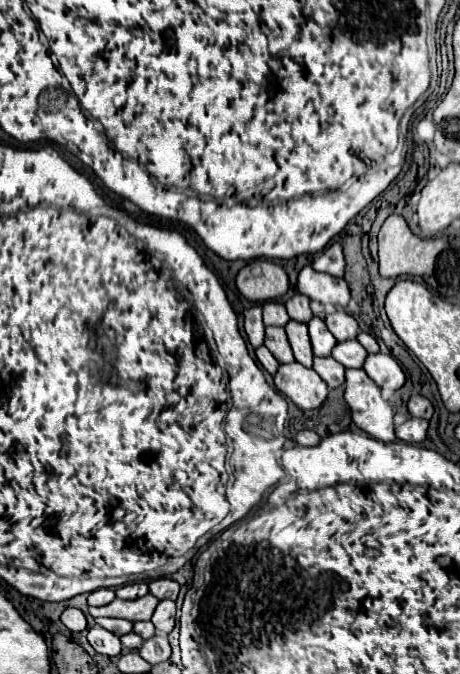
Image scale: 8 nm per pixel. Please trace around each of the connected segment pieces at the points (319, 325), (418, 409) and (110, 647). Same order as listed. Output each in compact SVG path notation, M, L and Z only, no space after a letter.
M313 318L309 322L309 336L315 356L331 356L331 350L335 348L337 340L333 338L333 334L329 332L329 328L321 318Z
M413 394L411 398L409 398L409 412L411 412L411 416L413 418L425 418L425 420L431 420L431 416L433 416L433 406L431 406L431 402L425 398L425 396L421 396L421 394Z
M93 626L87 634L87 640L95 648L95 652L99 652L103 656L115 658L121 654L121 640L113 632L107 632L101 626Z

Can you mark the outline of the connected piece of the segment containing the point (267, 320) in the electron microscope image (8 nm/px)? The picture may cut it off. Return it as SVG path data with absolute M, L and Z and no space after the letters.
M265 302L263 304L263 324L265 326L285 326L289 322L287 310L279 302Z

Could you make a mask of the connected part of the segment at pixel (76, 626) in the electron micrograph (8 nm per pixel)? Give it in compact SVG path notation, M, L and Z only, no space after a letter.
M67 608L61 614L61 622L71 630L71 632L83 632L87 628L87 620L85 614L79 608Z

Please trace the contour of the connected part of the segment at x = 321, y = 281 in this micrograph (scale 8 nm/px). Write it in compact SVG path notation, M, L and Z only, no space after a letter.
M305 266L299 272L297 288L301 294L305 294L311 300L317 300L321 304L335 304L341 308L345 308L351 298L347 282L343 278L317 272L311 266Z

